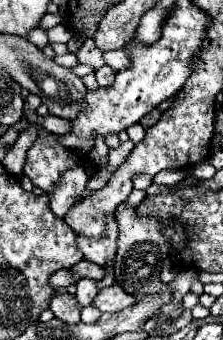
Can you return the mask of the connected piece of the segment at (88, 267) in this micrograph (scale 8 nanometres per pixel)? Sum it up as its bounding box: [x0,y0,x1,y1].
[69,259,105,281]

